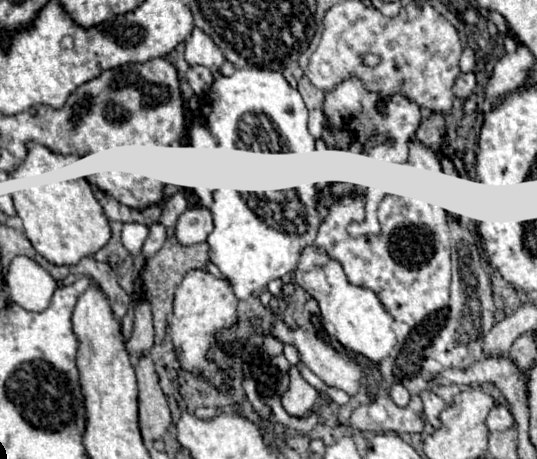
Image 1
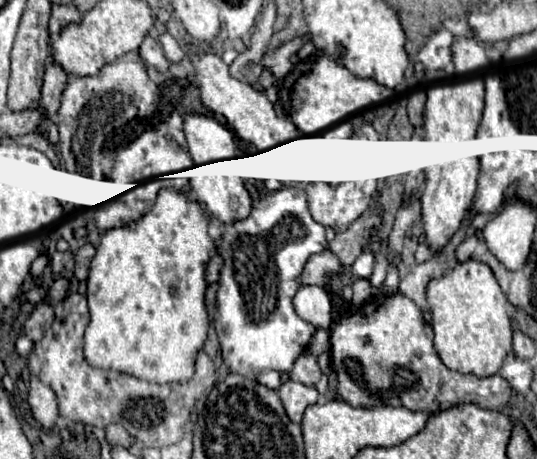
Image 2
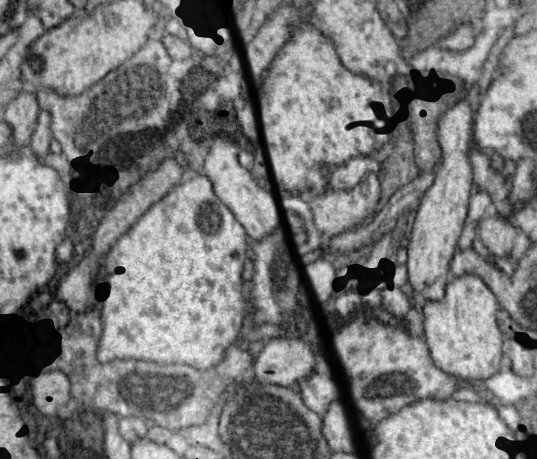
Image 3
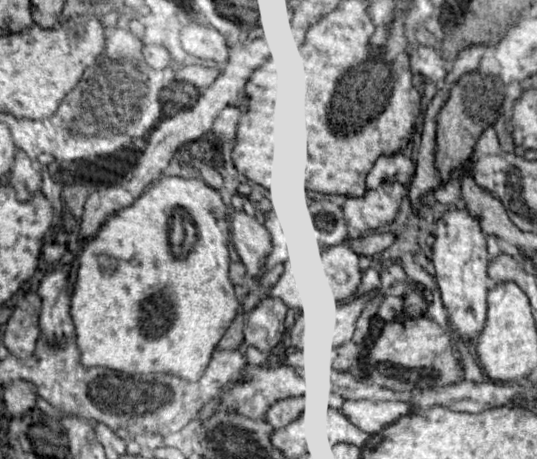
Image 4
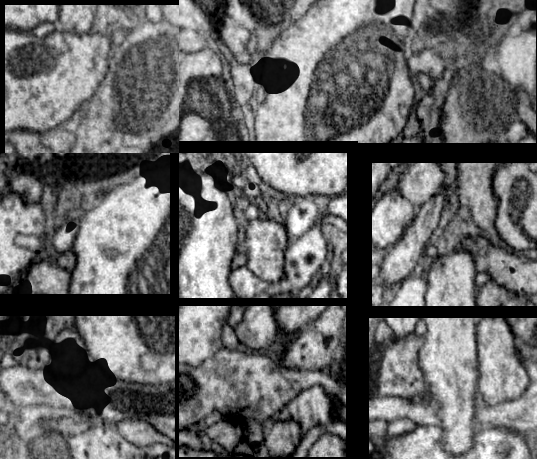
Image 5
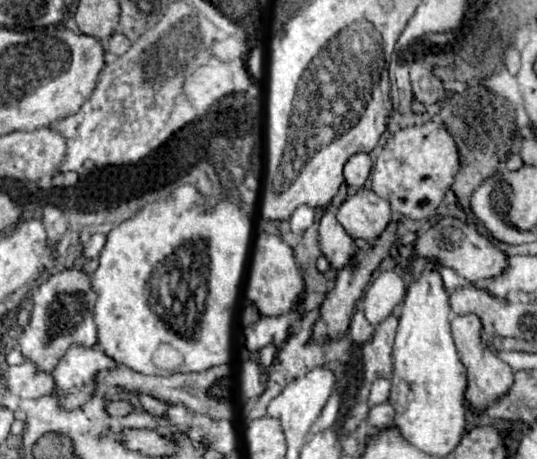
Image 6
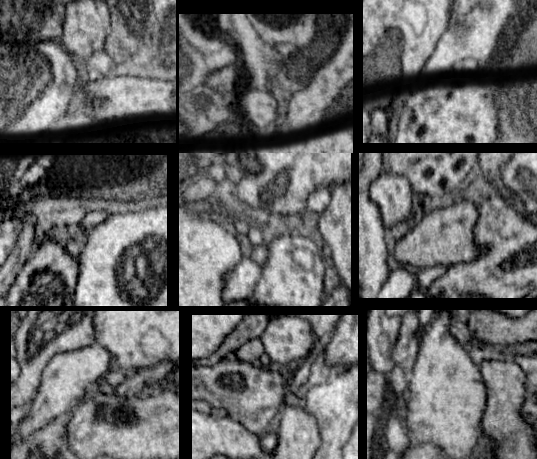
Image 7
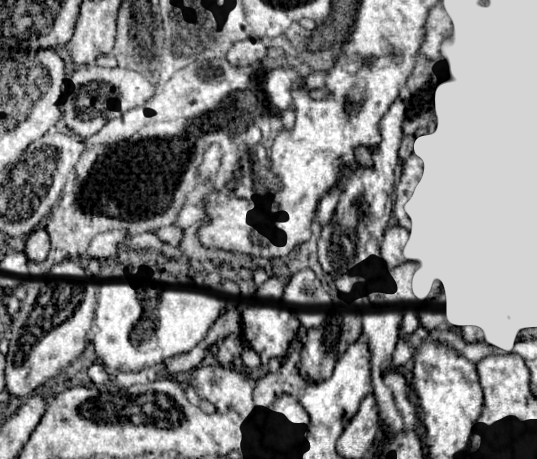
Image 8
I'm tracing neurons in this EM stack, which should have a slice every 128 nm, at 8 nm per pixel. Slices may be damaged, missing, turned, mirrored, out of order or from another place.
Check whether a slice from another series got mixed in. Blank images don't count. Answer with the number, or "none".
none

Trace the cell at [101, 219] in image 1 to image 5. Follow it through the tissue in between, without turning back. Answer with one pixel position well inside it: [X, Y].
[502, 378]

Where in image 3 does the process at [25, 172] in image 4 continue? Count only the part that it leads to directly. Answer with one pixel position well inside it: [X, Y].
[40, 141]

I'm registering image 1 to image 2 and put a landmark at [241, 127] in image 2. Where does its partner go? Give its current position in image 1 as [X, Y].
[321, 333]

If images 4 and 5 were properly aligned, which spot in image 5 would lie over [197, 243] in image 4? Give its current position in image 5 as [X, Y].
[193, 234]

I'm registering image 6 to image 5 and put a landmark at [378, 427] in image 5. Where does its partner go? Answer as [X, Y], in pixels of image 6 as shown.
[350, 414]

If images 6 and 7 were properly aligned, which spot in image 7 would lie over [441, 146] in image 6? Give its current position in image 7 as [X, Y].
[459, 108]

